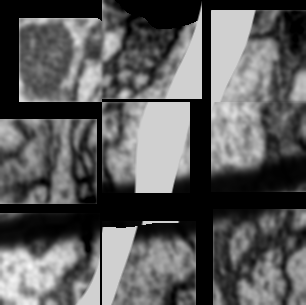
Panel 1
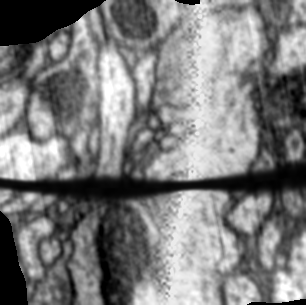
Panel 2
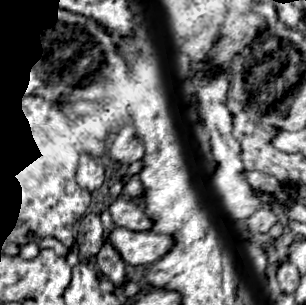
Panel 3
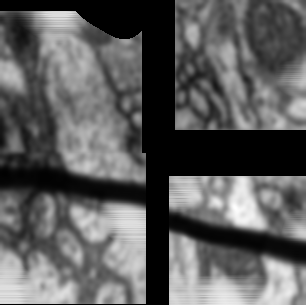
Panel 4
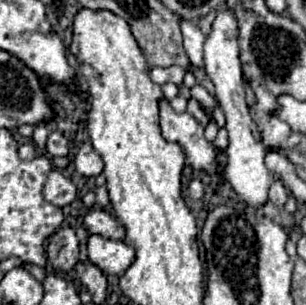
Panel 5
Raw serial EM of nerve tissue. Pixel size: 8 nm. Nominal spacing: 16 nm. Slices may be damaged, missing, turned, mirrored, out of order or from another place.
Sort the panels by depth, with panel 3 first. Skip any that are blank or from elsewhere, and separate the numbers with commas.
3, 4, 1, 5, 2

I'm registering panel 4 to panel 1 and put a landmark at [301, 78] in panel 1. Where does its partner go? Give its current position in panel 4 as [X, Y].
[17, 70]

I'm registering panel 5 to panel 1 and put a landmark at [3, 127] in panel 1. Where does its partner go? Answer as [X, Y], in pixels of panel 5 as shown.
[299, 110]

